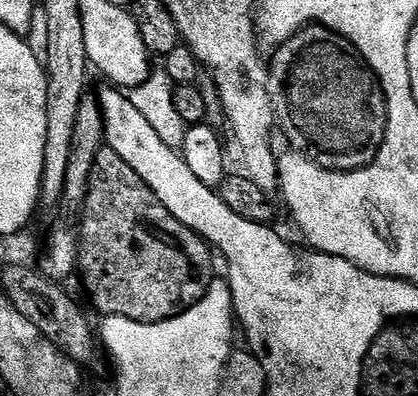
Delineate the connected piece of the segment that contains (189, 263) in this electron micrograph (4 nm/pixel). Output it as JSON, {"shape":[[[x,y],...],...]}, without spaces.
{"shape":[[[105,146],[94,158],[88,197],[80,221],[80,263],[88,296],[101,317],[121,316],[157,324],[190,310],[212,285],[212,252],[207,240],[190,230]]]}

